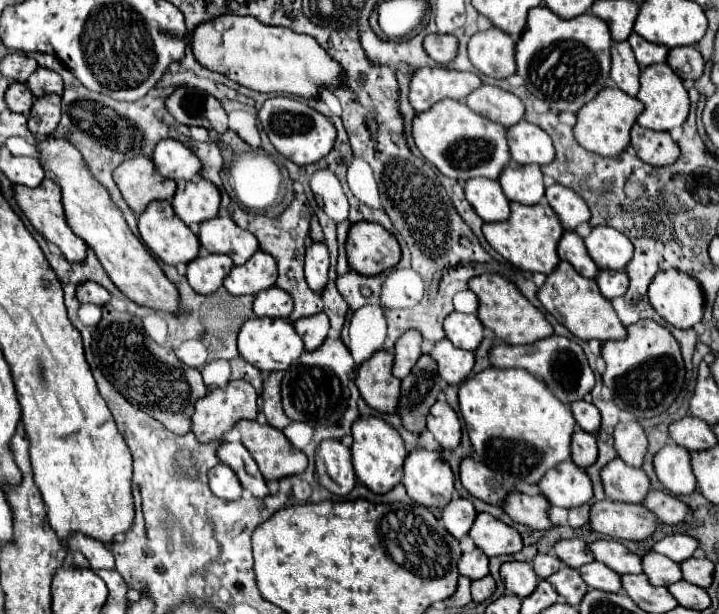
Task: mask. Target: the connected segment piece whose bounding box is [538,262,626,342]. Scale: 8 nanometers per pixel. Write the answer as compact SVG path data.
M560 262L560 266L546 278L546 284L538 290L538 300L546 308L548 314L552 314L562 326L566 326L576 338L580 340L624 340L626 338L626 328L616 316L612 302L604 298L596 286L594 280L588 280L580 276L572 264Z

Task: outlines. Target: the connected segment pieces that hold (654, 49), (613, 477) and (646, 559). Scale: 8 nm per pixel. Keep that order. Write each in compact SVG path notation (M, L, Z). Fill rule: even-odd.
M632 34L628 38L634 54L636 54L636 60L642 68L646 66L652 66L652 64L660 64L660 62L666 62L666 56L668 56L668 48L666 46L660 46L660 44L652 44L652 42L646 42L644 38L640 38L638 34Z
M614 458L602 468L602 484L608 498L616 502L642 502L650 490L650 480L642 468L632 468Z
M646 552L646 556L642 556L642 564L644 564L644 574L648 576L648 582L652 586L670 586L672 582L682 580L680 564L672 562L666 556L660 556L656 552Z

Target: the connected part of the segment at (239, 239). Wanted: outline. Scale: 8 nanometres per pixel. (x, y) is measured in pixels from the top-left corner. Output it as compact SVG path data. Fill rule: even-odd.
M216 216L200 224L200 244L210 252L228 254L234 266L242 266L260 248L254 234L236 226L228 216Z

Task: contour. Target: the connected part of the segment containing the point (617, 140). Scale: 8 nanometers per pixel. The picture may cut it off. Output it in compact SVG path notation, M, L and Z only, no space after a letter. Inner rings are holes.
M604 88L592 102L582 106L580 112L576 114L578 122L574 126L574 136L578 144L590 152L596 152L606 158L620 156L624 148L630 144L630 128L634 126L642 110L644 110L644 104L638 98L632 98L618 88Z

